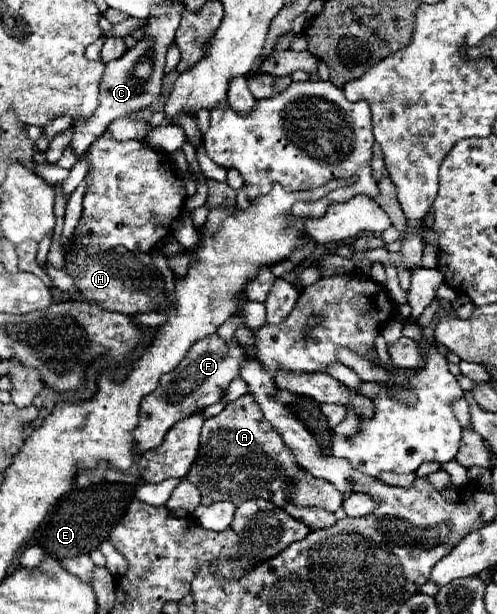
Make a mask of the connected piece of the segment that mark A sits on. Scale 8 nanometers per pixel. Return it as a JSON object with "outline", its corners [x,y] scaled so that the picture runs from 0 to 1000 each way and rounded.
{"outline":[[[485,645],[473,655],[461,655],[445,674],[416,681],[408,697],[404,697],[404,730],[400,730],[400,743],[392,749],[392,756],[384,759],[376,782],[384,782],[408,808],[429,808],[433,814],[461,814],[473,824],[481,824],[493,814],[505,811],[545,811],[545,795],[573,795],[577,792],[577,779],[561,779],[557,772],[586,772],[586,779],[594,782],[594,798],[590,798],[590,814],[594,824],[602,826],[642,826],[674,834],[686,821],[690,821],[690,805],[658,782],[642,782],[630,779],[618,765],[606,765],[606,759],[594,752],[594,746],[586,746],[586,736],[569,726],[569,717],[561,713],[561,704],[545,694],[545,687],[537,687],[529,681],[529,671],[521,668],[521,658],[501,645]]]}

